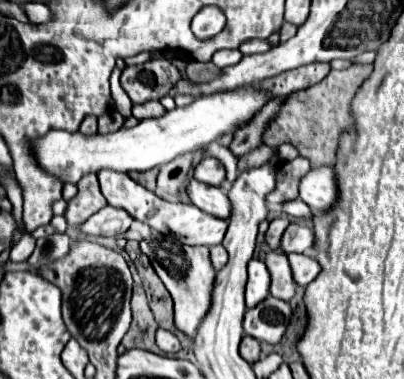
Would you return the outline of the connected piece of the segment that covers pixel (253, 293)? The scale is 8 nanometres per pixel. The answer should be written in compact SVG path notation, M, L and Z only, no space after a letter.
M253 258L249 262L247 270L249 270L249 280L245 286L245 304L247 304L247 308L253 308L267 298L271 278L269 278L267 266L257 258Z

